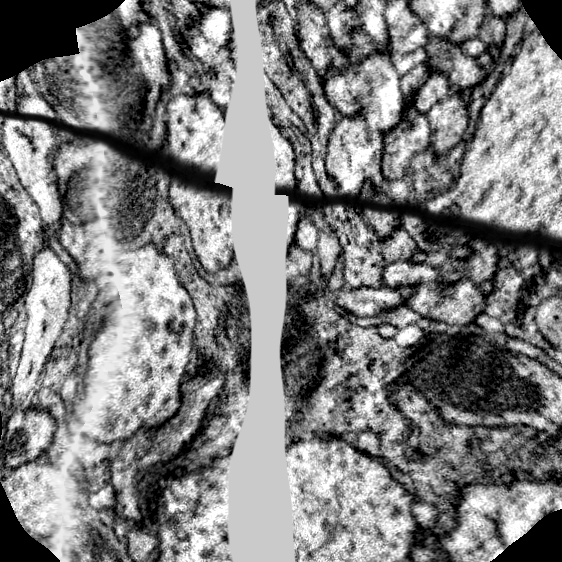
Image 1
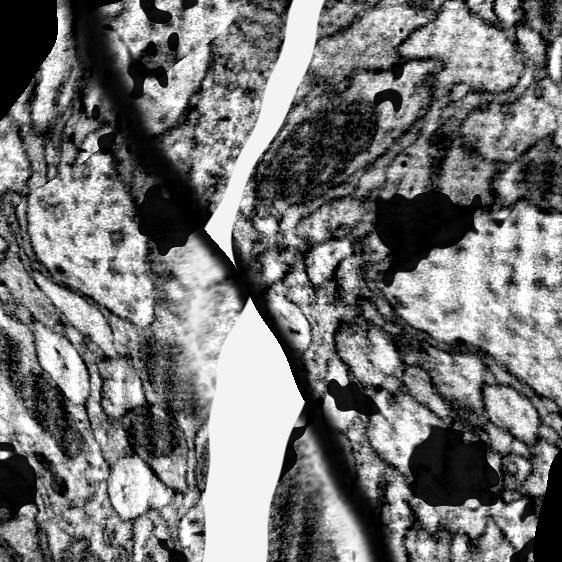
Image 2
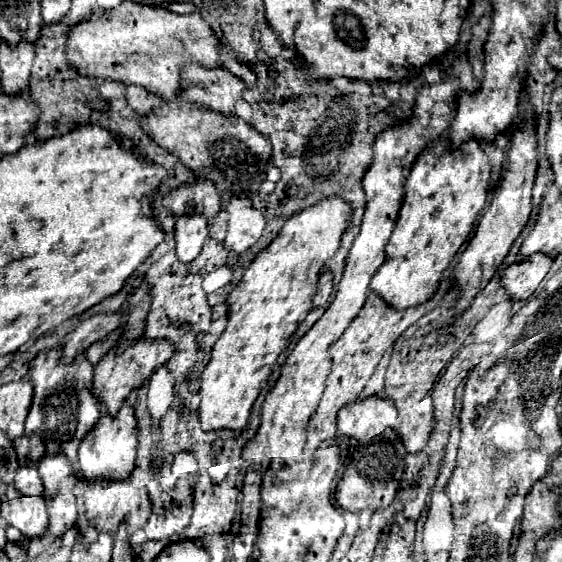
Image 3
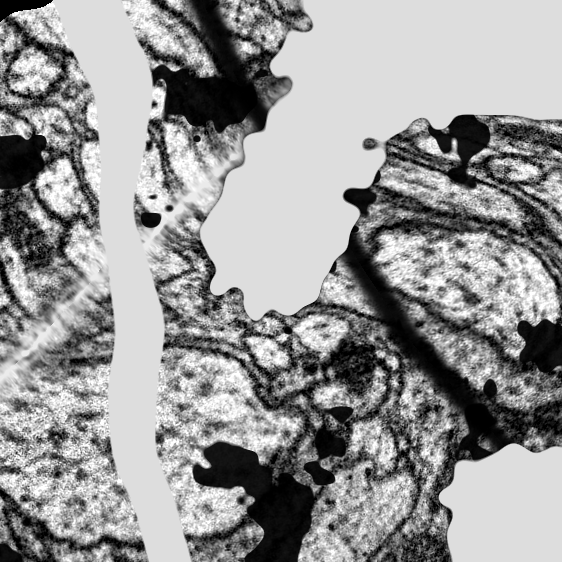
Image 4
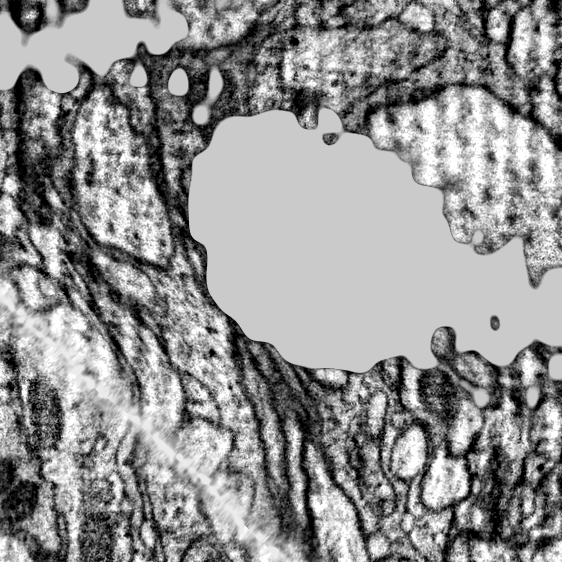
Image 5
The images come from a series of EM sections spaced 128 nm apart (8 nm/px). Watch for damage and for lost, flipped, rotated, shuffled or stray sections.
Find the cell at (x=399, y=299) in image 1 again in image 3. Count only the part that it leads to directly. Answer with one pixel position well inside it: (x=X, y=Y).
(x=327, y=280)

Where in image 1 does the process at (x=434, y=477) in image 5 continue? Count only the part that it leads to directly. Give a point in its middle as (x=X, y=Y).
(x=351, y=157)

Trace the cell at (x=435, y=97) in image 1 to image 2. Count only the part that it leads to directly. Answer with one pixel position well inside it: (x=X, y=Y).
(x=500, y=440)

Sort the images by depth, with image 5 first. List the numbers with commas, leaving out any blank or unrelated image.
5, 4, 3, 2, 1

